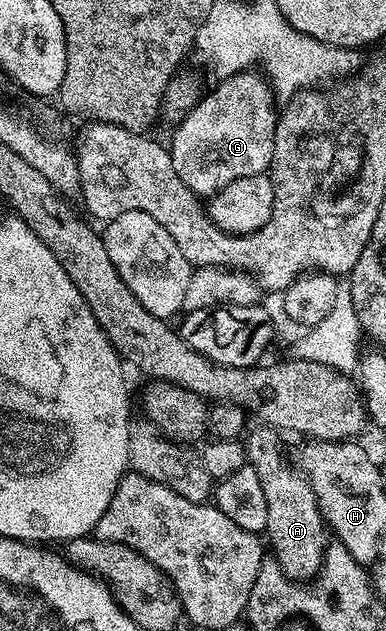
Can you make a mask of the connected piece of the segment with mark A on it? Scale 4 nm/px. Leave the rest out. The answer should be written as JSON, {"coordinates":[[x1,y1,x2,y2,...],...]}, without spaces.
{"coordinates":[[257,426,252,432,253,429,243,440,245,458,255,474,259,474,259,482,263,486,263,495,267,501,267,526,264,535,267,537,272,559,276,560,287,578,308,582,316,576,321,563,325,561,327,547,325,519,321,517,315,492,311,490,304,472,294,467,291,460,289,465,289,460,281,449,281,440,277,437,280,436,278,429]]}

